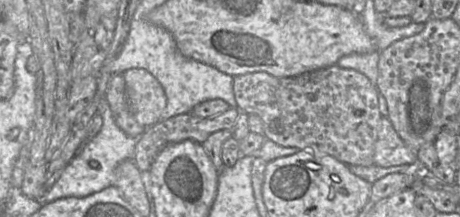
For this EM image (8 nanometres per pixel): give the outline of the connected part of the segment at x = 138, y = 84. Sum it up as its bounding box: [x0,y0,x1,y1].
[122,68,167,127]

